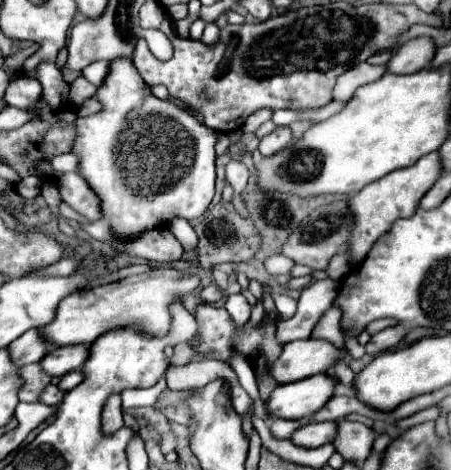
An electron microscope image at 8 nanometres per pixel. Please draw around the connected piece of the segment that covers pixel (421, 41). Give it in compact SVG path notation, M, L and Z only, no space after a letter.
M419 36L405 42L397 54L389 60L389 72L393 74L413 74L421 68L427 68L435 56L435 42L429 36Z

